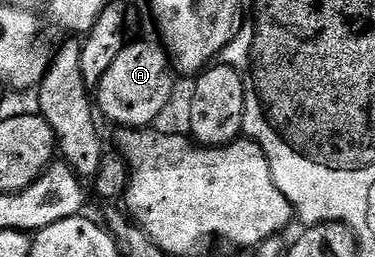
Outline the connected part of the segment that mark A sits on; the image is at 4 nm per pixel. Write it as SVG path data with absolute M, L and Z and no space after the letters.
M127 42L116 61L109 66L104 77L99 81L96 88L96 107L106 119L111 119L122 129L146 129L162 115L162 110L170 103L170 94L174 91L174 79L170 76L172 72L172 60L165 50L157 42L154 43L132 43Z

